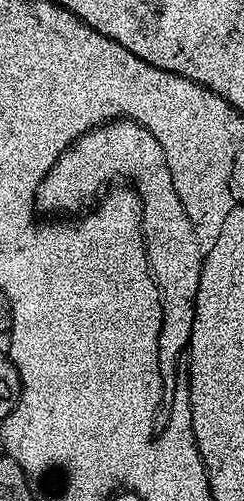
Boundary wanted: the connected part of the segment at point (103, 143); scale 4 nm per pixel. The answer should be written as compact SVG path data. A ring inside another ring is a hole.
M132 117L127 121L127 128L111 129L115 127L104 127L94 125L87 129L79 129L63 149L59 149L59 157L53 163L53 167L41 179L41 183L35 192L35 207L42 210L50 208L78 208L78 205L86 204L92 193L102 182L116 178L117 175L126 175L138 182L138 189L142 190L146 197L147 213L155 211L155 219L159 219L159 253L153 255L155 271L161 279L164 301L166 302L167 315L166 324L162 335L162 380L165 383L165 395L162 396L161 405L170 407L177 401L175 387L177 381L172 376L175 365L176 350L186 340L187 330L191 325L191 297L196 297L195 281L201 279L203 270L204 254L192 244L190 229L183 221L183 217L161 217L171 215L169 203L159 205L161 199L173 201L168 182L167 170L164 168L162 154L167 153L163 149L163 141L155 137L155 129L147 125L147 121L139 121L139 117ZM163 219L165 219L165 231L163 231ZM163 235L167 237L167 243L163 243ZM167 253L167 257L165 257Z

